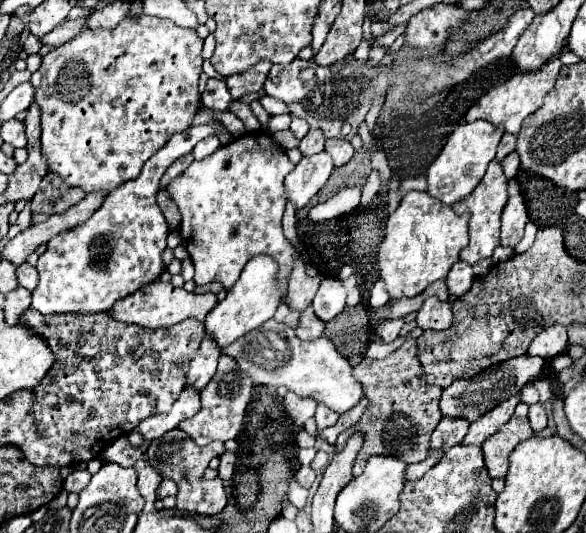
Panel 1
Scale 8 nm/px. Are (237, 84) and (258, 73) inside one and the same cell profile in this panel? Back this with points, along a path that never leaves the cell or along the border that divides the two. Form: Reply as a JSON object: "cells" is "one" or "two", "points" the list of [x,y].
{"cells":"one","points":[[247,80]]}

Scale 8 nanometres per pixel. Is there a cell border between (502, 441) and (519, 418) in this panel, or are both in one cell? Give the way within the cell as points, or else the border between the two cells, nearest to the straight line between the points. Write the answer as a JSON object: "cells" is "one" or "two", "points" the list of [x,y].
{"cells":"one","points":[[508,429]]}

